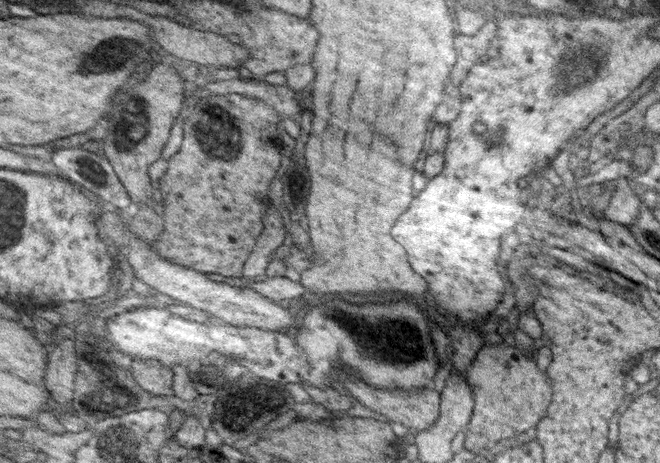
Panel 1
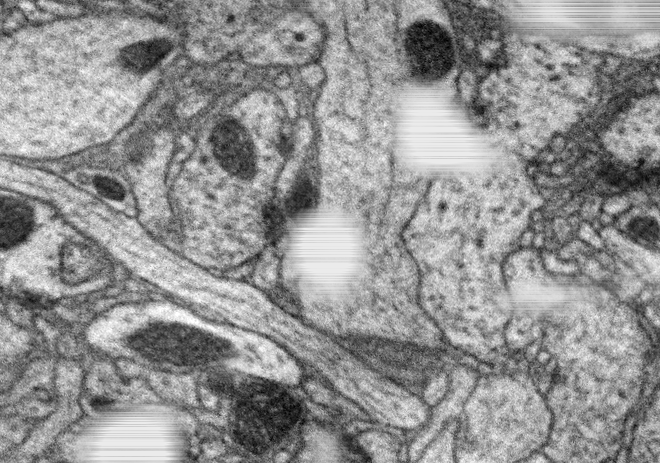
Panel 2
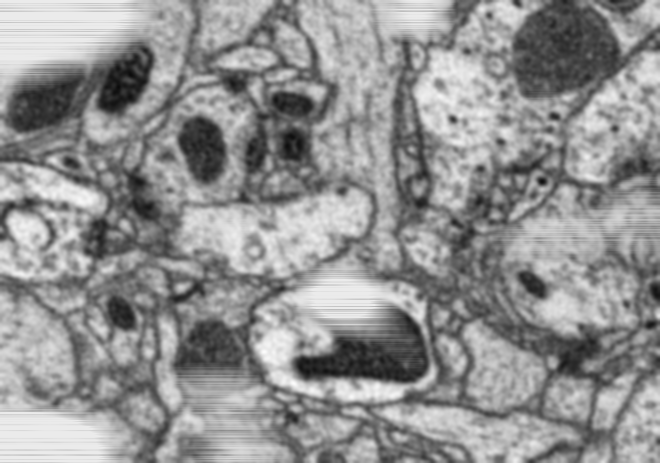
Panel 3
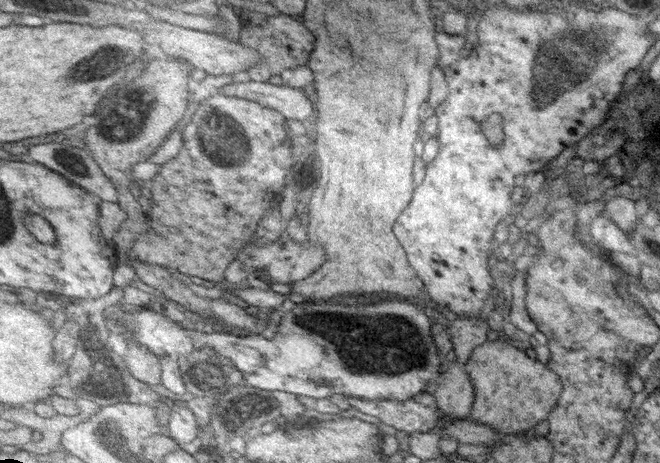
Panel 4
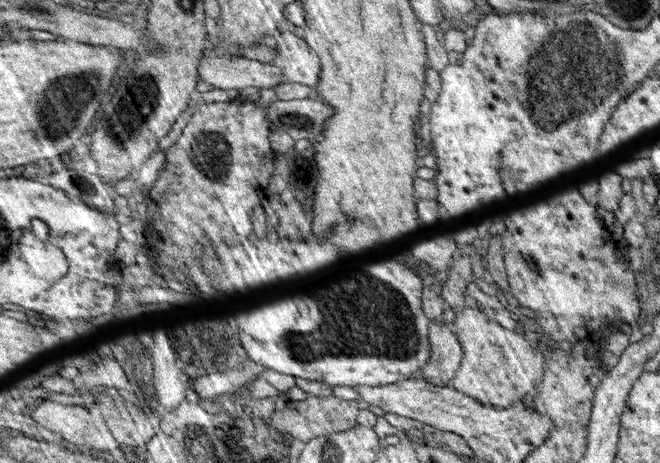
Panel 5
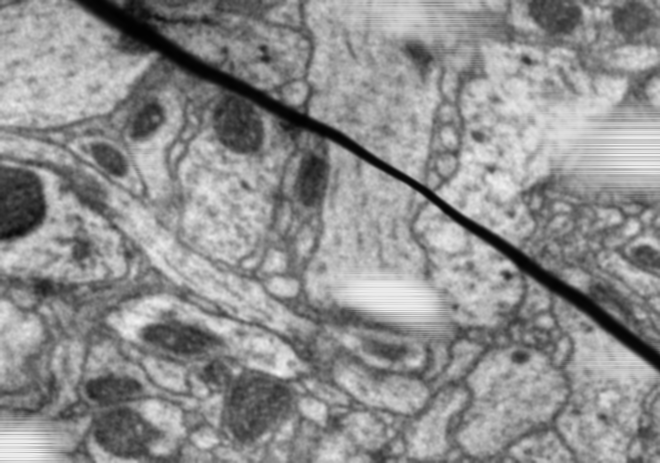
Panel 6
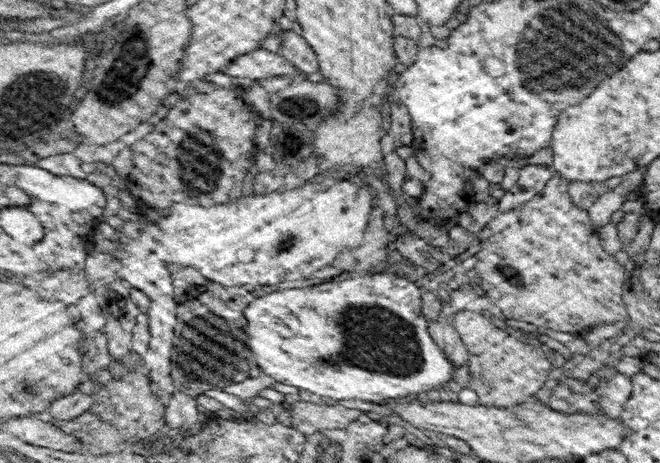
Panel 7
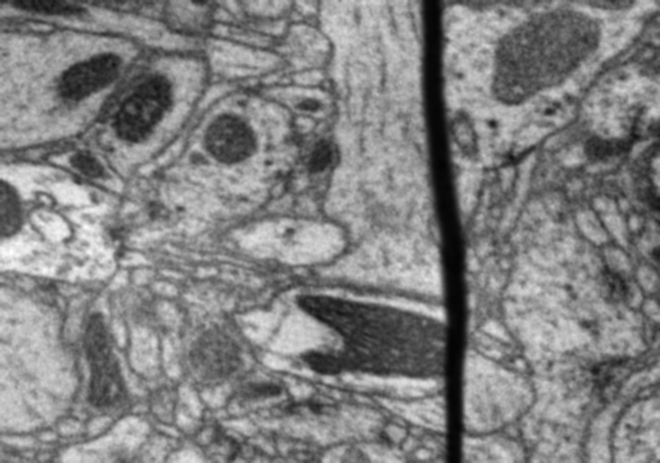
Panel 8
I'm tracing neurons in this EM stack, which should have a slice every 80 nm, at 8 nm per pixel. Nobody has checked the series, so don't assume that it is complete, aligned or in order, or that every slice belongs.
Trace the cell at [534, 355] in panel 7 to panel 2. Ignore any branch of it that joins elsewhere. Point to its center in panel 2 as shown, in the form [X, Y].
[506, 423]

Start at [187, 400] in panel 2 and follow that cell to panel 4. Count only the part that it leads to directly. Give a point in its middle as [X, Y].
[145, 364]

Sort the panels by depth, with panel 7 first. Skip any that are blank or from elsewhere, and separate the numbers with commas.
7, 3, 5, 8, 4, 1, 6, 2

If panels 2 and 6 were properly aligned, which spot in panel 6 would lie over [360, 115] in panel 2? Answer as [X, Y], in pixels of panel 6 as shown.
[354, 127]

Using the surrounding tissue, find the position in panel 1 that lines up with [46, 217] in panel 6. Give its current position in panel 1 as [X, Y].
[29, 232]

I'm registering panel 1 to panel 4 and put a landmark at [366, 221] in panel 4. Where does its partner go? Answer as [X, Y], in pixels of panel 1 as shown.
[361, 224]

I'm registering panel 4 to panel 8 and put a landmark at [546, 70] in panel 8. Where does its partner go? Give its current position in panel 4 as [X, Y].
[569, 72]

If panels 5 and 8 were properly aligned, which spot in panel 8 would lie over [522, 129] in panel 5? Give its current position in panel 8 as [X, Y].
[481, 99]

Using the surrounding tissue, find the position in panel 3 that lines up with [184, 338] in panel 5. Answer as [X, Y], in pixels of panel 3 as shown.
[195, 367]

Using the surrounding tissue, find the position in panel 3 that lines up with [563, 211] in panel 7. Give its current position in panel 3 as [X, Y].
[571, 215]

